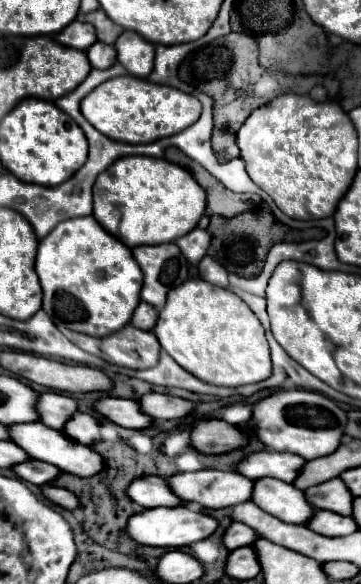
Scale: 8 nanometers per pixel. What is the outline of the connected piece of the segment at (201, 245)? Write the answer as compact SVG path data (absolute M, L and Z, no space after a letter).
M195 228L195 230L191 230L189 234L181 236L181 238L177 240L177 246L181 246L181 252L185 254L187 262L189 262L191 266L197 266L197 262L201 262L201 258L207 254L209 242L211 242L211 234L209 234L207 230Z

